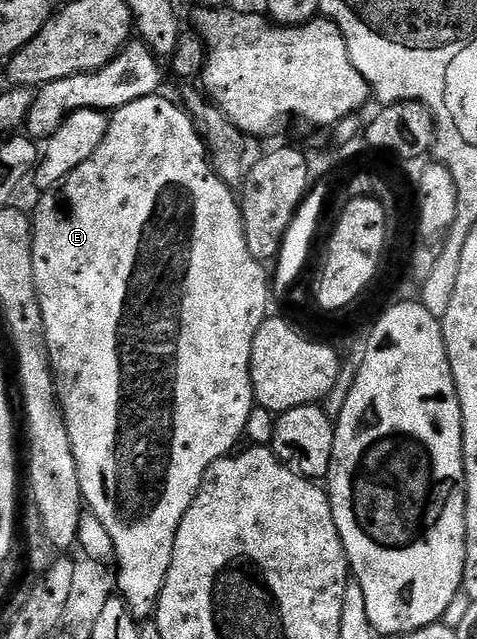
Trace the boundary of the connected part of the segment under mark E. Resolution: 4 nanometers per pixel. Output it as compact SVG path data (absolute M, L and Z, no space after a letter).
M154 94L145 100L133 100L133 104L125 104L125 108L114 111L107 123L105 140L101 140L101 148L97 148L97 152L93 152L93 156L89 156L89 160L85 160L85 164L67 178L70 181L67 194L71 214L65 216L59 213L52 201L43 202L42 206L34 207L31 228L33 280L43 313L47 357L51 360L55 396L59 399L69 432L83 500L90 513L105 524L105 532L109 532L109 540L115 549L113 562L117 567L117 594L137 620L147 620L154 615L163 581L173 560L177 528L185 512L189 512L205 472L217 459L228 457L238 447L235 445L239 438L241 442L244 437L245 420L249 420L249 412L257 405L251 383L253 340L261 324L269 317L269 274L263 271L266 270L264 263L249 256L240 199L228 183L216 176L207 144L197 129L195 119L180 103L178 106L163 97Z

